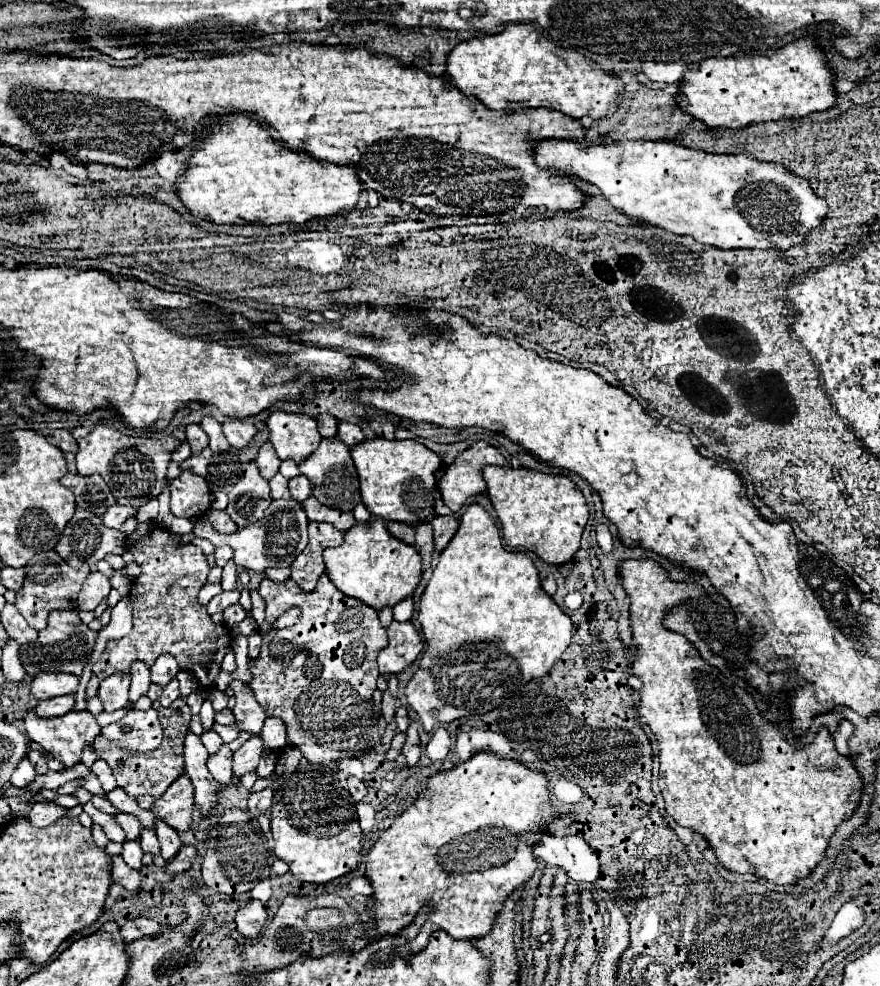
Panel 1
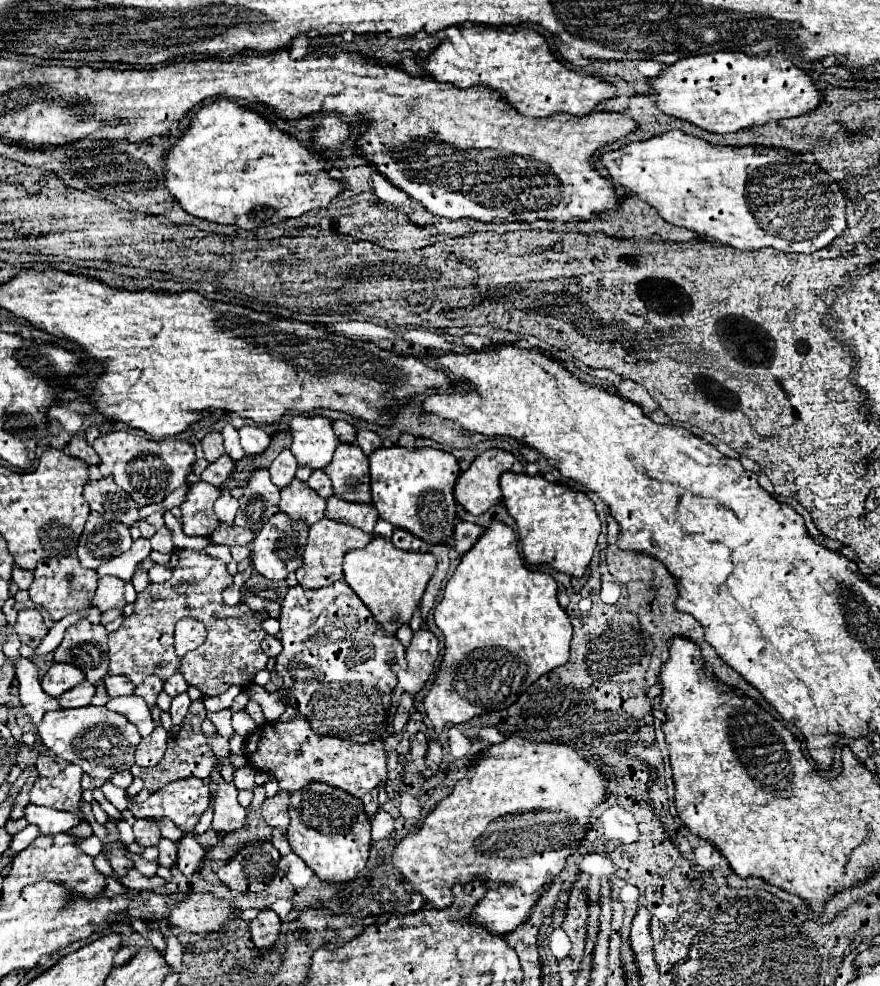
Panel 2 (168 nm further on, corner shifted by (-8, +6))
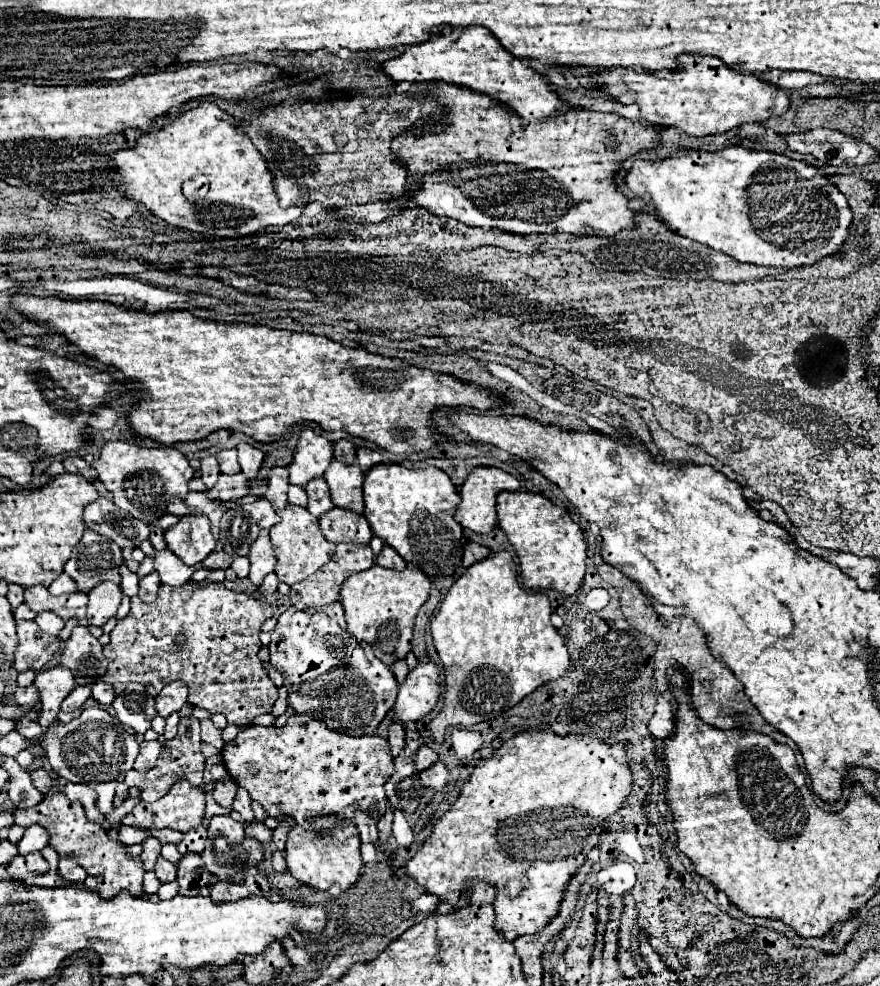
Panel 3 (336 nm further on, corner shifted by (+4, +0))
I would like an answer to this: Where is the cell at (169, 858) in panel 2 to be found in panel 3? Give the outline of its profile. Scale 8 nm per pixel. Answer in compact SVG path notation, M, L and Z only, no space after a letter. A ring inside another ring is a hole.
M159 857L159 859L157 859L157 867L155 867L155 875L159 877L161 883L165 883L165 881L175 881L175 877L177 877L177 867L175 867L173 863L165 861L163 857Z

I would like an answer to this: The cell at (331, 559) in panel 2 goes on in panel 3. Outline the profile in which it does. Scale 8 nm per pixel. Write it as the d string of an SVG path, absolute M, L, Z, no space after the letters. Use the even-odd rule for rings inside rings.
M339 543L333 559L329 563L325 563L325 567L321 567L321 571L309 575L307 579L303 579L297 585L291 585L289 599L291 599L293 607L297 607L297 609L309 609L309 607L321 607L321 605L335 603L341 599L339 593L341 593L341 585L345 583L345 579L351 577L353 573L367 571L369 567L373 567L373 563L375 563L375 555L373 555L371 547L361 547L355 543Z

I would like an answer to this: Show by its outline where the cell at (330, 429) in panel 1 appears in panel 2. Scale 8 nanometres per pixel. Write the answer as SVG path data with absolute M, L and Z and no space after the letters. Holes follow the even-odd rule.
M333 421L333 431L341 443L353 443L357 429L347 421Z

